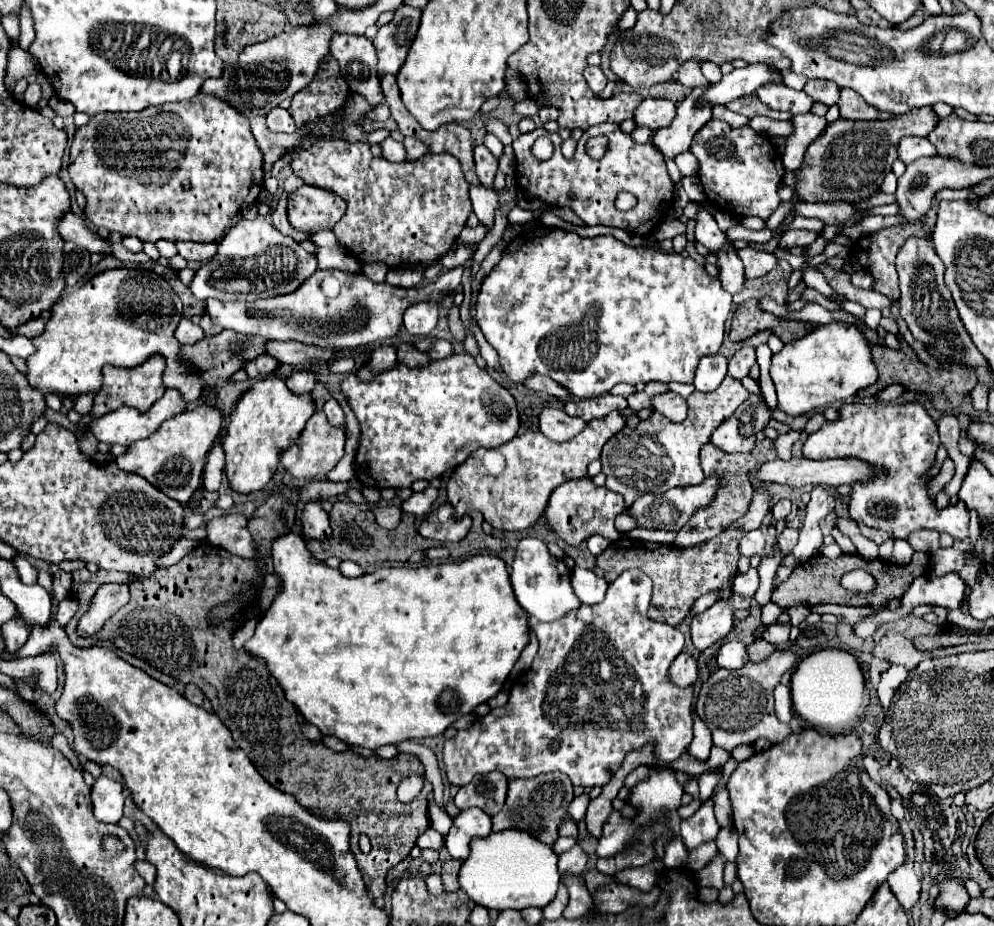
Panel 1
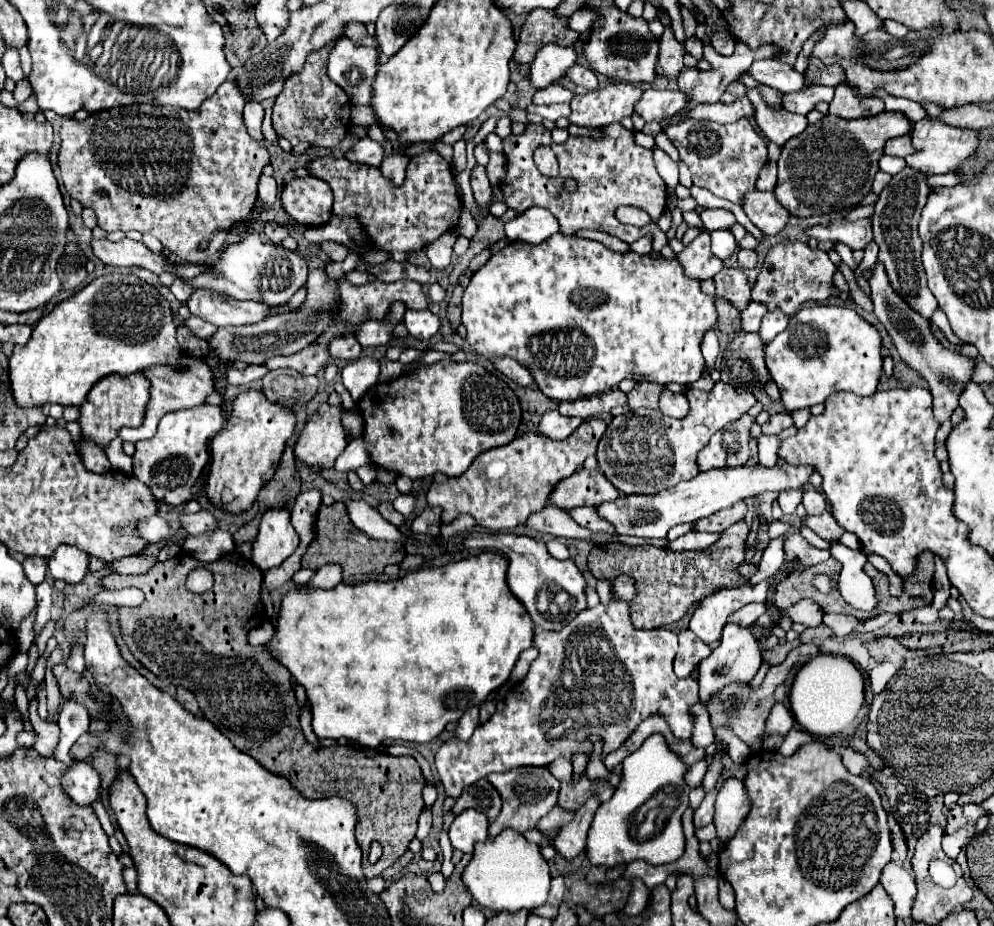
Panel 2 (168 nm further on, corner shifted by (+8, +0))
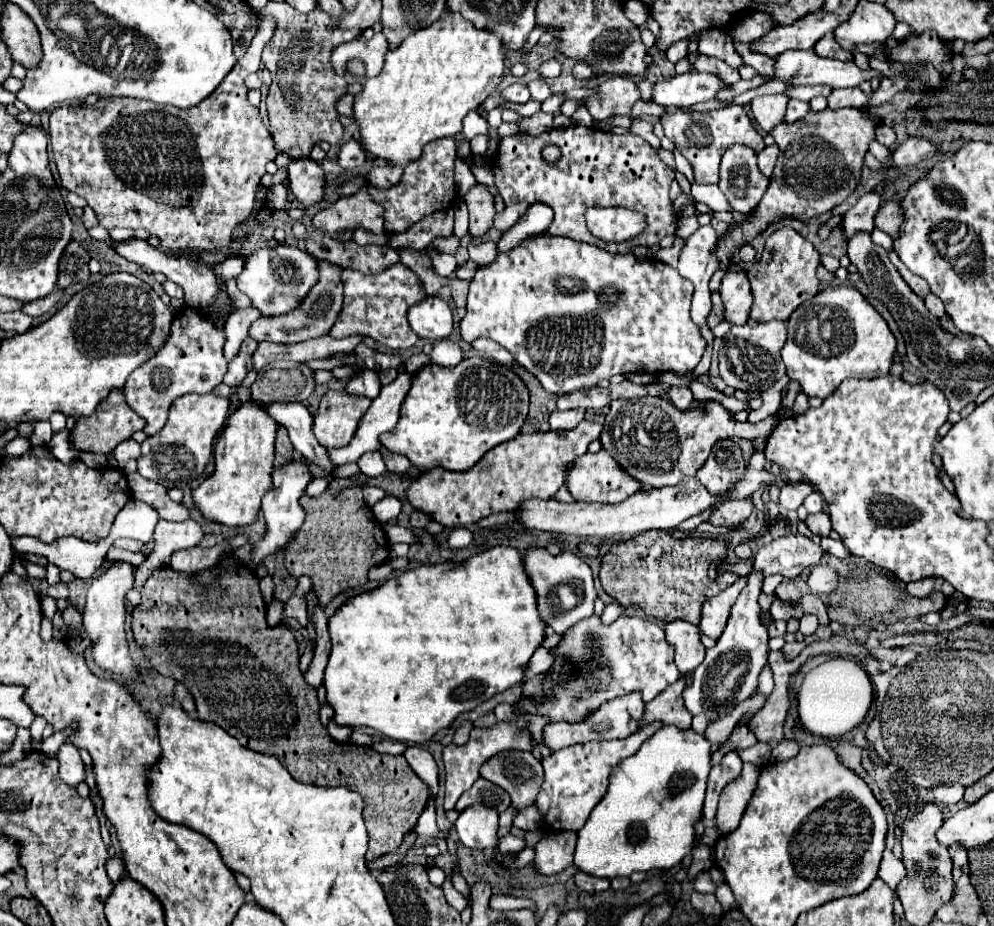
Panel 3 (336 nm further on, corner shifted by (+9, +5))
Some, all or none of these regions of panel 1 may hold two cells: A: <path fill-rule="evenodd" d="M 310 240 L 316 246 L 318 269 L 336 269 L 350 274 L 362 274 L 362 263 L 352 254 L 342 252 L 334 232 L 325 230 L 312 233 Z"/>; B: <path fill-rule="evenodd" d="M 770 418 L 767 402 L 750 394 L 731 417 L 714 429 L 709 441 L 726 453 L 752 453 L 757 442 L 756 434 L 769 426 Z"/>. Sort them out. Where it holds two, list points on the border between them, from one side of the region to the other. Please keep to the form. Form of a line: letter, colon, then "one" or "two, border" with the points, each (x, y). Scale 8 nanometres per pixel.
A: one
B: one

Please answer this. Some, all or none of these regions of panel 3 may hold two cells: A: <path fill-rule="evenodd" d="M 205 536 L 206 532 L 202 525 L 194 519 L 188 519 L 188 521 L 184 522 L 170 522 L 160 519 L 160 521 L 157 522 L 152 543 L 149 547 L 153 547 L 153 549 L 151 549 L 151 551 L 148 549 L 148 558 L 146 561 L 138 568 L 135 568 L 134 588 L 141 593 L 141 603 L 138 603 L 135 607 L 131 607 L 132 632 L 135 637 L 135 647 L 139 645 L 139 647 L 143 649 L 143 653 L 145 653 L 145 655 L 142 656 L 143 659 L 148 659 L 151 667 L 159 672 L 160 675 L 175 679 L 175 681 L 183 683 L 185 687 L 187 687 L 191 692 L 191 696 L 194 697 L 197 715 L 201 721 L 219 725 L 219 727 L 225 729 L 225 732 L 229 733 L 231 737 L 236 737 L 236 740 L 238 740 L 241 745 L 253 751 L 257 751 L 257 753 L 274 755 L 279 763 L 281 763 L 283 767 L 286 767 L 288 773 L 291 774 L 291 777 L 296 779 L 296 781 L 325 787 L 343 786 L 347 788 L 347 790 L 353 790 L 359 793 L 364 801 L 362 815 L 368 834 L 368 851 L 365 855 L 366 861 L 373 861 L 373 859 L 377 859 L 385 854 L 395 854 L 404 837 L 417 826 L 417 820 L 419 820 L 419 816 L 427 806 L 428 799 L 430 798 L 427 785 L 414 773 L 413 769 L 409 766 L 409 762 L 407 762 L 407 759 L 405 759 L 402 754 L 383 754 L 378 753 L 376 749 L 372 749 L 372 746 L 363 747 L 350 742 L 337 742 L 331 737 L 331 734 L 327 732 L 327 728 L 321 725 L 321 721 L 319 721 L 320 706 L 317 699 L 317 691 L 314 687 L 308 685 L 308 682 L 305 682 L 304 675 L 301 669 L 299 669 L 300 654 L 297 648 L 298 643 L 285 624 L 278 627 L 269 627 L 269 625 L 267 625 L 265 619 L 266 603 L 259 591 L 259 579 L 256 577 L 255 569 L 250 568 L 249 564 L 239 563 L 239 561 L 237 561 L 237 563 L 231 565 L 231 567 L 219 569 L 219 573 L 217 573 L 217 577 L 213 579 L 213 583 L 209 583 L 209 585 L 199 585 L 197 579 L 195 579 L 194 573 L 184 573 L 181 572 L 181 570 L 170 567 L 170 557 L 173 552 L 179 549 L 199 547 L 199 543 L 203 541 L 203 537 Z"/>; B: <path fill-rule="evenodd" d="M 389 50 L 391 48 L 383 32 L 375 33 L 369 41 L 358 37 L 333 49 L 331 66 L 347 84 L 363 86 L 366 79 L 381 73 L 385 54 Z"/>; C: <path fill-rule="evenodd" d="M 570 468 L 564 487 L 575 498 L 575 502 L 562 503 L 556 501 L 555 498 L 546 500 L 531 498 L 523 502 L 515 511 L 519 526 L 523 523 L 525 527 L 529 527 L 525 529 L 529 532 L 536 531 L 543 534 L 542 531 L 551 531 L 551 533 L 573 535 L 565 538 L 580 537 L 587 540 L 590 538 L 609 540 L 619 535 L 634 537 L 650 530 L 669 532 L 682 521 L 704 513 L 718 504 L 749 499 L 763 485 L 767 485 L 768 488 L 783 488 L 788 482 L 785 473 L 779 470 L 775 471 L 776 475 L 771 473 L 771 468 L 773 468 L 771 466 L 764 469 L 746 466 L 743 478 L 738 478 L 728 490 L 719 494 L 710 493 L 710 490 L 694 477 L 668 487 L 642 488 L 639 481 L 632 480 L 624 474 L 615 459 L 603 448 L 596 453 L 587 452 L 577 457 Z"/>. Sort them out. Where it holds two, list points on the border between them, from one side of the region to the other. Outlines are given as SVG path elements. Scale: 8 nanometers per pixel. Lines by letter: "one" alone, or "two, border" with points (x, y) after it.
A: two, border (168, 565), (158, 565), (154, 568), (143, 581), (140, 591)
B: one
C: two, border (641, 489), (636, 490), (618, 502), (575, 502)

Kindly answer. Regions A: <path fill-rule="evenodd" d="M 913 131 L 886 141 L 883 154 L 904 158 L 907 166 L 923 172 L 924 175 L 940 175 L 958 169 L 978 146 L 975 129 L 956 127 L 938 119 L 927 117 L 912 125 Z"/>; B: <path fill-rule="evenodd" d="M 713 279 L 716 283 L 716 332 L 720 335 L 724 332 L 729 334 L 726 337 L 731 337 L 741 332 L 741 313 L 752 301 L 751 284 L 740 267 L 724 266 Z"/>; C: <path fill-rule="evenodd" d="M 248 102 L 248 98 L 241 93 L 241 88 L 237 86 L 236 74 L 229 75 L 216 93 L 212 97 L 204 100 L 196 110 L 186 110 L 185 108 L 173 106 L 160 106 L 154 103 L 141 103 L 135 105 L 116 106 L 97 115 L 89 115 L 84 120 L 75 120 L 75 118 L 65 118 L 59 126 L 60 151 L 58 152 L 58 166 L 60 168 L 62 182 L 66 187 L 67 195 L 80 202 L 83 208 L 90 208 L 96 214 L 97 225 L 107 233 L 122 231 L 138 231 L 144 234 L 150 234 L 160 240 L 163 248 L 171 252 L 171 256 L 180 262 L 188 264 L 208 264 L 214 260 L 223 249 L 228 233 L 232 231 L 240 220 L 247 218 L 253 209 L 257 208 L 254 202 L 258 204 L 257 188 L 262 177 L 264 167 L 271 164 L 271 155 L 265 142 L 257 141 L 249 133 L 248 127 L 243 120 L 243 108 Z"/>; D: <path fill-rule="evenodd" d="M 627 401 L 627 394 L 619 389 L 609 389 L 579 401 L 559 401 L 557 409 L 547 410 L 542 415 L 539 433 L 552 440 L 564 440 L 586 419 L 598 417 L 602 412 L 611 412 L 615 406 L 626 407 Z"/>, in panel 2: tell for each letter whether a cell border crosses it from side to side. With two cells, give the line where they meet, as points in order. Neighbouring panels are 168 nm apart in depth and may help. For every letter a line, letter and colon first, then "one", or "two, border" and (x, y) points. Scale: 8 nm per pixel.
A: two, border (910, 134), (914, 150), (904, 158)
B: two, border (715, 296), (720, 295), (724, 297), (741, 312)
C: one
D: two, border (556, 409), (563, 415), (576, 416), (583, 420)

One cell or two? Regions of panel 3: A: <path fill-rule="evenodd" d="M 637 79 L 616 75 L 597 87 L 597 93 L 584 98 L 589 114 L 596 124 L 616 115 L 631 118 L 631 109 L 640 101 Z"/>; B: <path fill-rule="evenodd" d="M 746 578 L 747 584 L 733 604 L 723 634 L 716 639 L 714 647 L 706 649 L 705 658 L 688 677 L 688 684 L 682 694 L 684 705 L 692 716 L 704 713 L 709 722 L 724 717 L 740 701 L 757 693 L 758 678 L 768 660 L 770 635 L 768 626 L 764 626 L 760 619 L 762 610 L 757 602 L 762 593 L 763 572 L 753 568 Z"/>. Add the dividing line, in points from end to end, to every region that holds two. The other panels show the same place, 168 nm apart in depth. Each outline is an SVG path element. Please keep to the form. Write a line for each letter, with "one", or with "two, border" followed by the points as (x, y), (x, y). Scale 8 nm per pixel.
A: one
B: one

